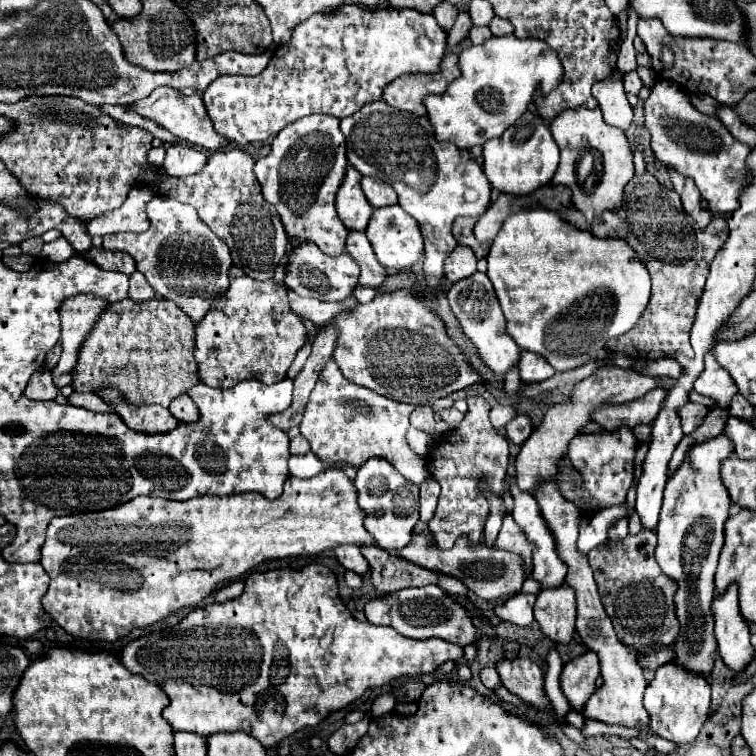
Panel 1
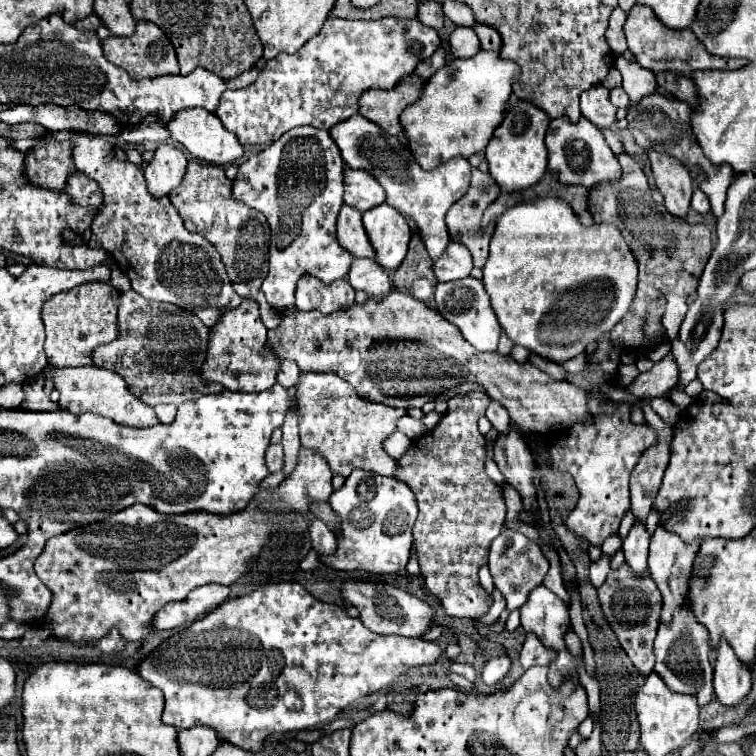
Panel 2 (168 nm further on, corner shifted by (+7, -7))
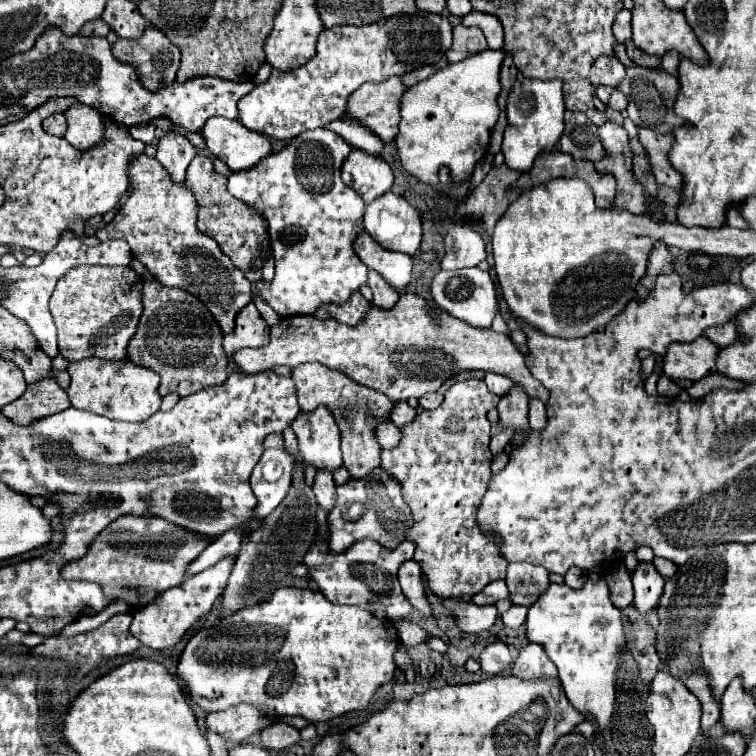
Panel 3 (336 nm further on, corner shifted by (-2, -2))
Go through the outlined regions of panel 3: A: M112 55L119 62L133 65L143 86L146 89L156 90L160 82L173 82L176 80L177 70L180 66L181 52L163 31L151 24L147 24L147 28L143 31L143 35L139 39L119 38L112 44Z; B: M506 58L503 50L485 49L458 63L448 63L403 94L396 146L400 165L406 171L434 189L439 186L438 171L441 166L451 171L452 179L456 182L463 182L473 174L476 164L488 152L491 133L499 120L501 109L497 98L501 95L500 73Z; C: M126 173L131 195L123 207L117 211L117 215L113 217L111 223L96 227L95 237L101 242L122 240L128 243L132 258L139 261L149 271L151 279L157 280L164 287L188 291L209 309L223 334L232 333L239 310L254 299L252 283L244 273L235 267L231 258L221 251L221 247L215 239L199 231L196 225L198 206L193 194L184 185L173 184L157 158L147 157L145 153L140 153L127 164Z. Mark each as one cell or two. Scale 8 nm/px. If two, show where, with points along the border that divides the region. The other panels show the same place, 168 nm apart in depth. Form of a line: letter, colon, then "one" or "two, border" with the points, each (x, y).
A: one
B: one
C: one

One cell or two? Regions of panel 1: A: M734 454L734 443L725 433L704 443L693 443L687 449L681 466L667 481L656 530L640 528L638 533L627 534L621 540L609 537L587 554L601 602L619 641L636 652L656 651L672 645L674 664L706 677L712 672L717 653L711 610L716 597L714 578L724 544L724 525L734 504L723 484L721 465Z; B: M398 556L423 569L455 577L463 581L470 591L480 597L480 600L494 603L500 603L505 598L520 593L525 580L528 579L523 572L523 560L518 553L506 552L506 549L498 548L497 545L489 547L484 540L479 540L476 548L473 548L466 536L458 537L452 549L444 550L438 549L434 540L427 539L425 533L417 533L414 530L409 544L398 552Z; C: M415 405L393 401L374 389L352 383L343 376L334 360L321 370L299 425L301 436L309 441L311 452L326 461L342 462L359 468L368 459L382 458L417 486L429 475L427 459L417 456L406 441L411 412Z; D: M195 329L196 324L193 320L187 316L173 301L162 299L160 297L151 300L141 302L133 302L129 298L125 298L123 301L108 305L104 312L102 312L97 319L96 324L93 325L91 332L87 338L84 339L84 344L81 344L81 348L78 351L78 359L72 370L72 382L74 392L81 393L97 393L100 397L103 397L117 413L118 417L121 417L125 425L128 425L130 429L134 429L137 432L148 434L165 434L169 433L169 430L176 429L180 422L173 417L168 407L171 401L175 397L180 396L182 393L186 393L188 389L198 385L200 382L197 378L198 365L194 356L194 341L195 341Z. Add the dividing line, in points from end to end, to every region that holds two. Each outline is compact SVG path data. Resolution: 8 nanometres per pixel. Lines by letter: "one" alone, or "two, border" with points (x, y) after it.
A: two, border (656, 530), (654, 559), (660, 570), (677, 585), (673, 599), (680, 626), (672, 644)
B: one
C: one
D: two, border (96, 392), (102, 388), (114, 388), (131, 404), (158, 403), (167, 408)

